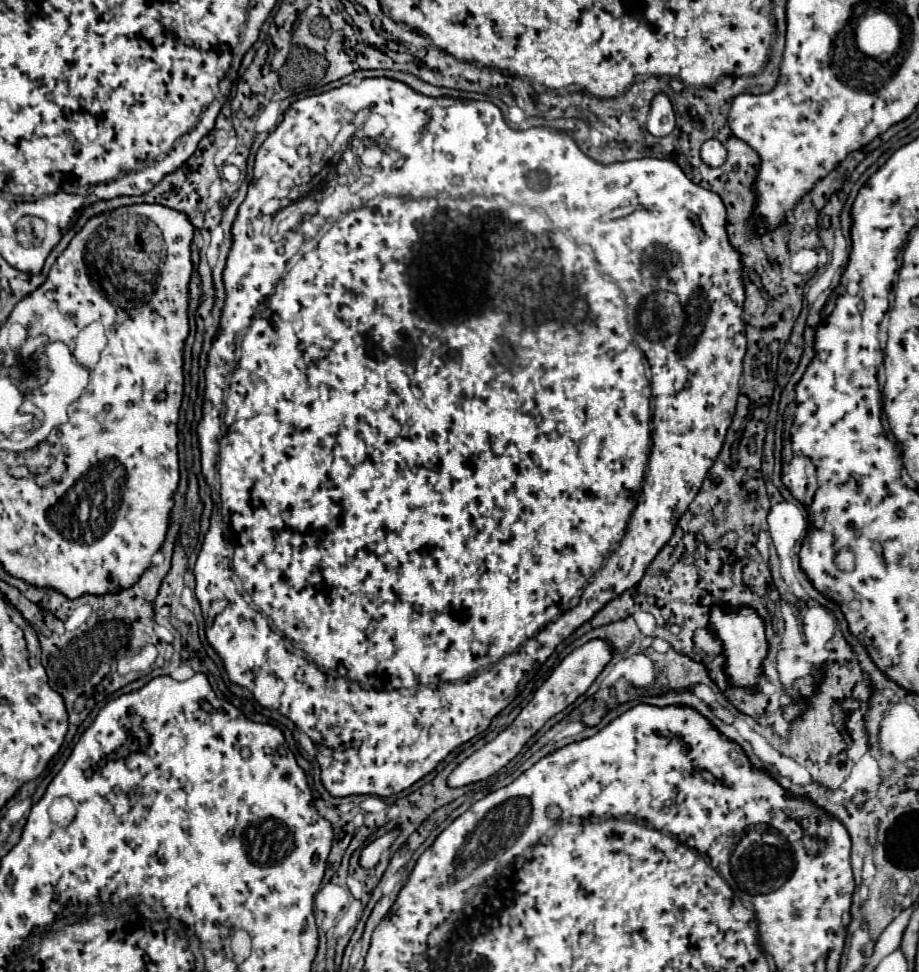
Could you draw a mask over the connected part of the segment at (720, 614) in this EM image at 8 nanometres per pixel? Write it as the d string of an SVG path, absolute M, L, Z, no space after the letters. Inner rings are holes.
M712 607L710 613L710 631L718 635L718 639L724 643L724 655L728 659L726 675L728 681L736 687L754 687L762 681L762 661L768 653L768 643L764 635L764 621L756 615L754 609L742 607L736 613L724 613L722 607Z

